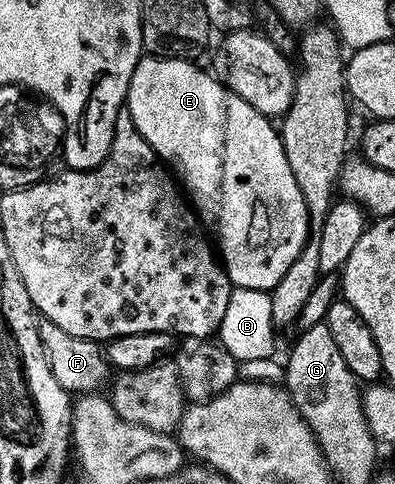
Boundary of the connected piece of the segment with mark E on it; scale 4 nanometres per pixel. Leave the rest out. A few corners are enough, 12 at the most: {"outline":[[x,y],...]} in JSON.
{"outline":[[184,58],[125,109],[231,287],[269,292],[312,236],[273,121]]}

